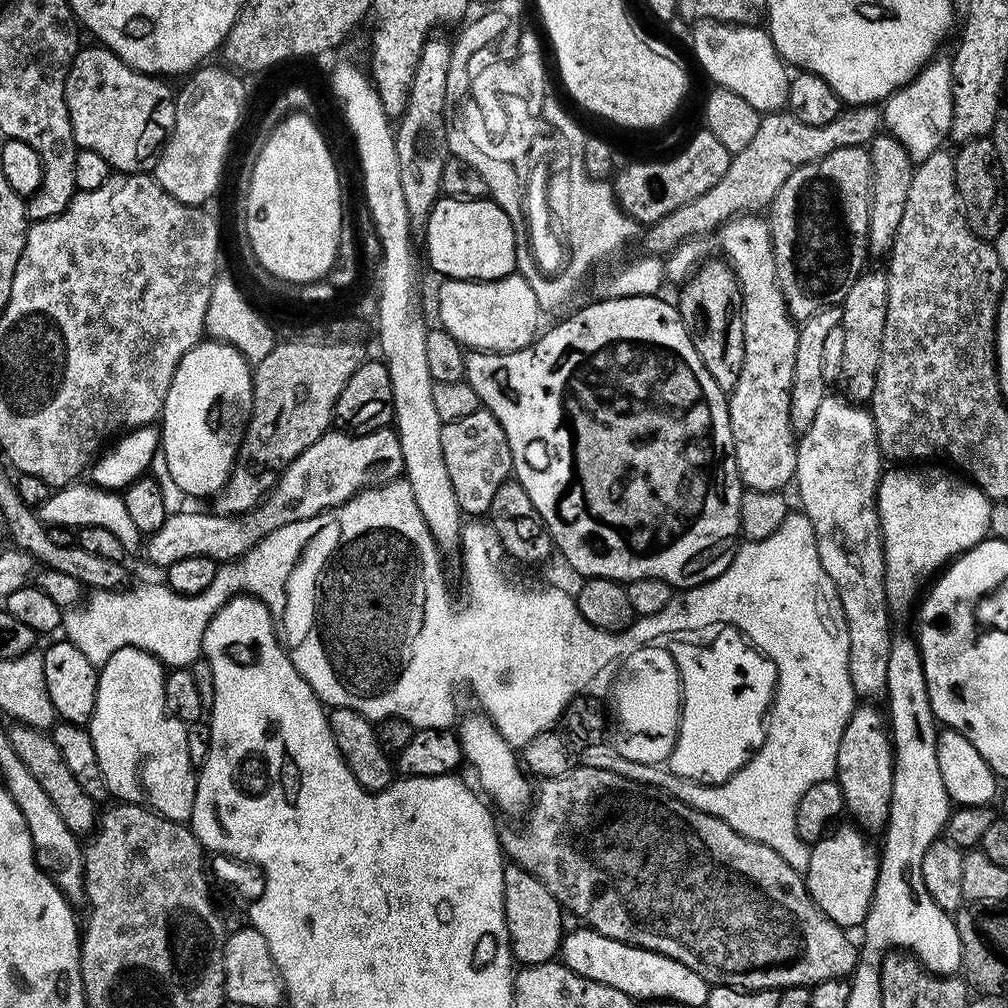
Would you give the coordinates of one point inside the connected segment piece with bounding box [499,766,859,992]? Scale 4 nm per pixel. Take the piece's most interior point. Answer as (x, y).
(623, 856)

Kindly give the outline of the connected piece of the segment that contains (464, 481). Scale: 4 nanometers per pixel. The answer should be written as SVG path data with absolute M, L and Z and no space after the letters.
M478 410L474 414L466 414L466 418L458 418L454 432L460 435L460 444L445 443L446 469L449 470L460 511L472 515L469 517L480 518L490 510L490 502L494 502L498 486L510 479L510 457L504 441L504 431L491 412Z

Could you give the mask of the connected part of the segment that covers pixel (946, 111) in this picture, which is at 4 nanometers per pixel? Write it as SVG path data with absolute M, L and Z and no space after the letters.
M933 58L928 61L928 65L917 74L909 84L899 88L899 90L882 104L882 124L887 135L898 138L910 154L913 162L919 162L930 158L930 154L941 151L945 147L944 139L949 139L952 131L952 62L951 59Z

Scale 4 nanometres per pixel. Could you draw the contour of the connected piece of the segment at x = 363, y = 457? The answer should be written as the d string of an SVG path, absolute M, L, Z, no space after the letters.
M391 427L379 428L376 432L362 432L359 434L349 434L347 431L329 430L324 433L314 446L306 446L290 466L286 466L280 473L276 485L271 492L260 501L256 507L249 512L244 512L240 516L218 516L211 510L205 512L173 512L158 526L156 532L151 533L146 540L146 552L160 570L168 569L178 558L194 558L195 556L205 556L217 562L231 562L243 557L255 544L274 530L286 526L290 522L298 522L306 518L314 518L323 512L331 512L334 508L339 508L341 504L357 496L359 492L365 492L367 488L380 488L383 484L389 484L391 480L401 479L404 471L402 456L402 446L399 444L397 433Z

